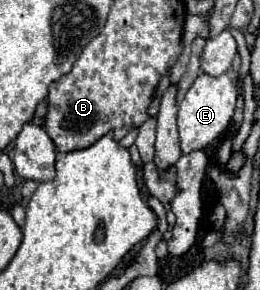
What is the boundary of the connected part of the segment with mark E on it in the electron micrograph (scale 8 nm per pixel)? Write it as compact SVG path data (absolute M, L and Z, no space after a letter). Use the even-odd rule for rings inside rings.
M200 74L194 80L184 100L178 104L178 130L180 130L180 146L184 154L206 148L230 124L236 108L236 98L238 98L236 84L228 74L216 78L208 74Z

